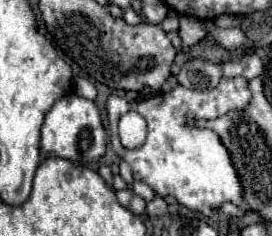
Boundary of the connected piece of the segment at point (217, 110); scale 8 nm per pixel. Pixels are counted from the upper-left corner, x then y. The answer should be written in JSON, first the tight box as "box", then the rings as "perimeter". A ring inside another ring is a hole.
{"box":[106,79,250,217],"perimeter":[[[222,79],[212,91],[192,91],[182,85],[174,87],[170,93],[160,93],[148,99],[128,103],[120,95],[110,95],[106,101],[106,111],[110,119],[110,137],[112,149],[130,165],[136,181],[144,181],[158,195],[172,195],[178,203],[192,211],[200,211],[206,217],[218,217],[212,209],[230,201],[242,205],[242,185],[236,175],[236,169],[230,161],[228,151],[224,149],[220,137],[212,129],[198,129],[184,125],[186,117],[192,119],[216,119],[230,109],[244,109],[250,103],[250,91],[246,79]],[[126,111],[138,111],[148,125],[148,135],[142,147],[124,149],[118,139],[118,119]]]}

